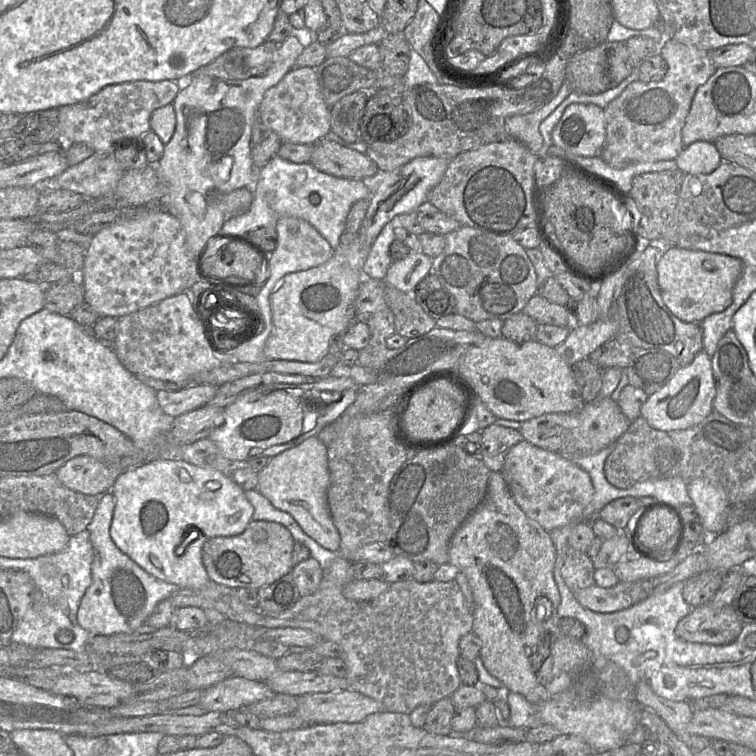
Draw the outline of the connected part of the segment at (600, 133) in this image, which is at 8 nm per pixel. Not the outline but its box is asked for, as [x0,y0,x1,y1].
[551,104,606,156]

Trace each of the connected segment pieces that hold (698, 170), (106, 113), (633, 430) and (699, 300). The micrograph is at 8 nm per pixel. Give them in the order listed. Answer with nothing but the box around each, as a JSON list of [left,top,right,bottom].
[[675,141,722,174],[56,80,179,154],[605,415,680,488],[657,248,744,323]]

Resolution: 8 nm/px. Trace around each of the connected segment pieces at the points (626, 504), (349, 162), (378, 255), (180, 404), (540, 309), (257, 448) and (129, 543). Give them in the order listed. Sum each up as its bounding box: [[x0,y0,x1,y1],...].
[[599,496,655,532],[309,138,379,180],[363,222,395,280],[156,385,218,417],[523,293,578,327],[209,375,358,464],[110,459,254,588]]

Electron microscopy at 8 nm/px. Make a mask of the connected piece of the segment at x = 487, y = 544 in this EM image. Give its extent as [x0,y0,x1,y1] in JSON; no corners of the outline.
[448,471,594,705]

